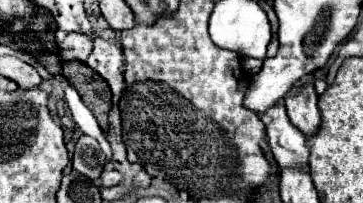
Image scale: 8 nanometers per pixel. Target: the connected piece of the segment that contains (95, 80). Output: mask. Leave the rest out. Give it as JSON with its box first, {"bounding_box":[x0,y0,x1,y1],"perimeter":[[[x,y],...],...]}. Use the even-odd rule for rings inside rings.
{"bounding_box":[62,62,110,132],"perimeter":[[[64,62],[62,64],[64,78],[76,88],[76,92],[86,100],[88,108],[94,112],[100,128],[108,132],[108,114],[110,114],[110,88],[108,84],[86,64],[82,62]]]}

